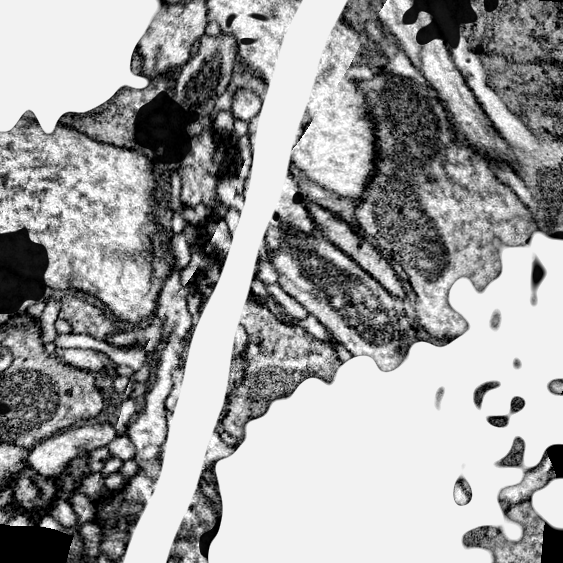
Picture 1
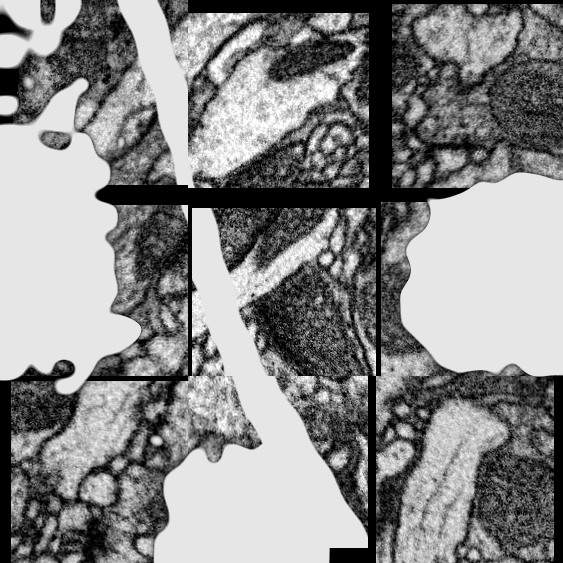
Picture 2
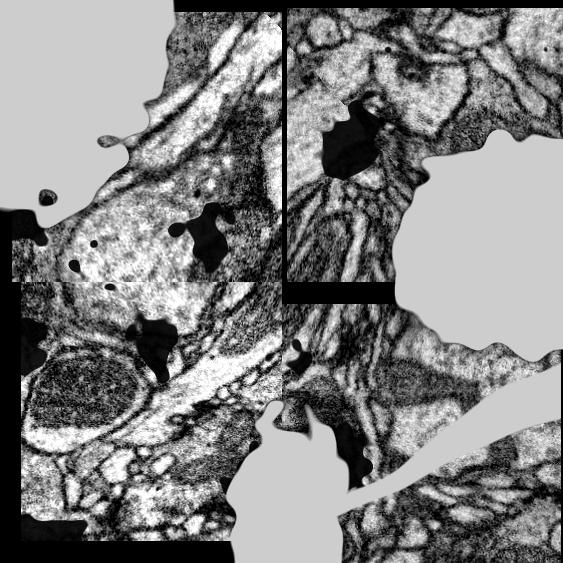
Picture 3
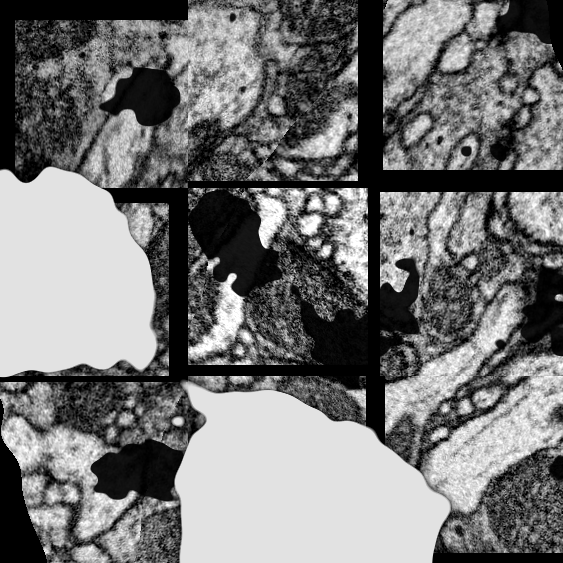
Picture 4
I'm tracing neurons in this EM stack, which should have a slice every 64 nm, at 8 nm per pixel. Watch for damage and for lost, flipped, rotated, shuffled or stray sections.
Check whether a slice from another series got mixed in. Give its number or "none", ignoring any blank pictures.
none

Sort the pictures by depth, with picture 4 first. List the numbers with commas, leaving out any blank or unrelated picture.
4, 2, 3, 1

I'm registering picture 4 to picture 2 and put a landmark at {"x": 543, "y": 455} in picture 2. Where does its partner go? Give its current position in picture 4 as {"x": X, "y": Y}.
{"x": 491, "y": 538}

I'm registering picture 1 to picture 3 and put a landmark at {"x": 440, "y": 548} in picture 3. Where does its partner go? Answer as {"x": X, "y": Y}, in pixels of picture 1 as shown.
{"x": 103, "y": 397}

